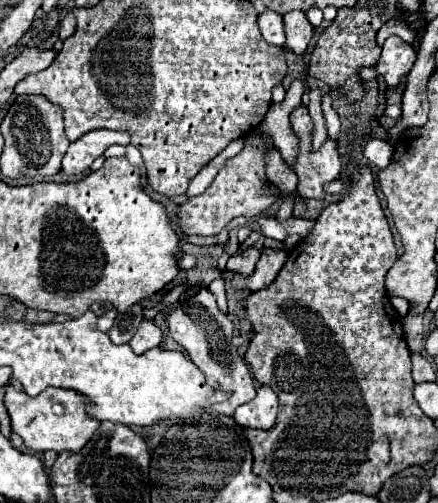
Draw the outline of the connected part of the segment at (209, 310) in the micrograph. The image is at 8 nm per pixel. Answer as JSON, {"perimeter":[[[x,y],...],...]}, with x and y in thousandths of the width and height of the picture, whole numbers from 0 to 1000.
{"perimeter":[[[459,571],[445,588],[427,596],[425,604],[390,616],[381,624],[381,644],[386,644],[386,668],[427,696],[441,724],[450,724],[454,736],[468,744],[468,755],[477,759],[477,767],[527,783],[514,799],[505,799],[495,807],[473,807],[468,819],[532,827],[541,807],[564,803],[568,795],[582,791],[582,763],[578,763],[568,728],[555,720],[541,692],[527,684],[532,640],[523,636],[523,628],[514,620],[505,620],[495,612],[491,588],[475,571]]]}

